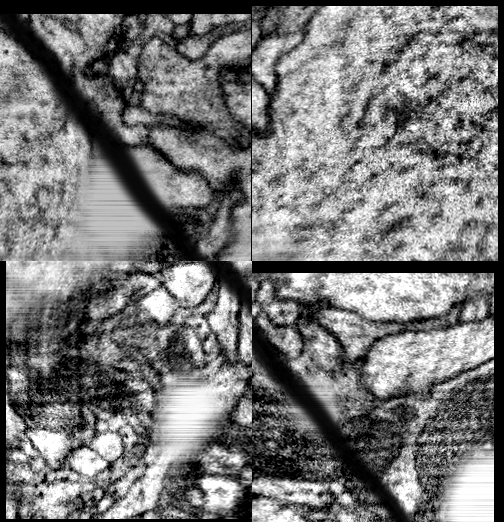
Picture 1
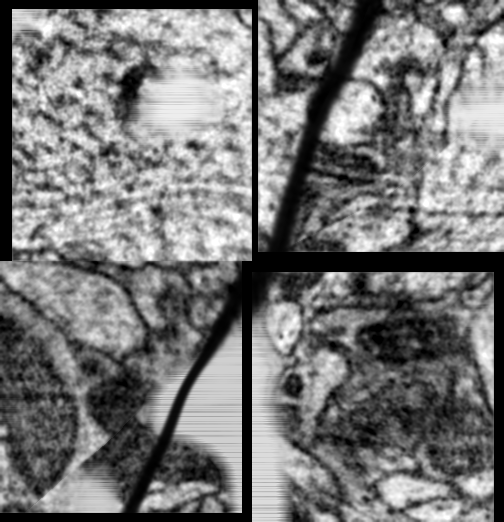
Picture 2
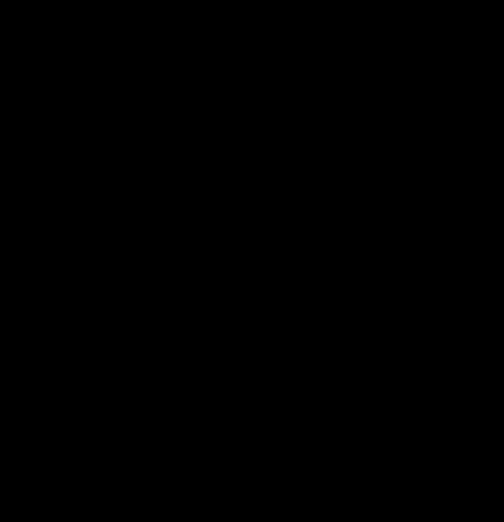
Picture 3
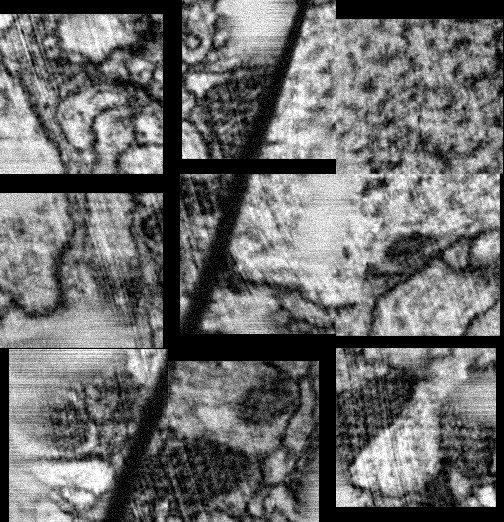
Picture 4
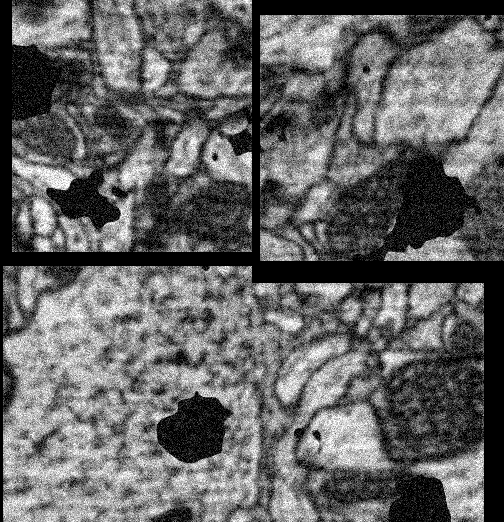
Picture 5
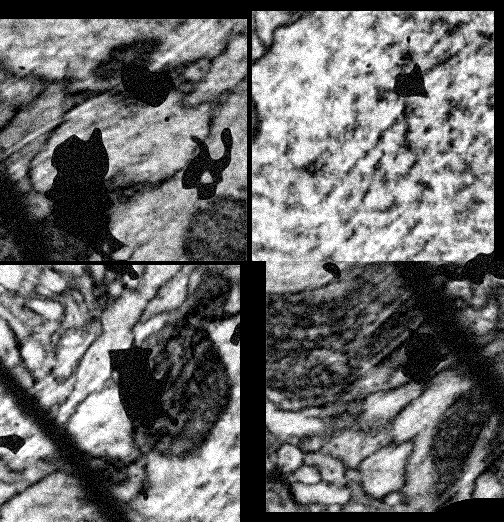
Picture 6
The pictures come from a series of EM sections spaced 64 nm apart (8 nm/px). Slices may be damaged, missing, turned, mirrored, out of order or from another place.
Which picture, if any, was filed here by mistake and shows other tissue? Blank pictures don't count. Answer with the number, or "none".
none

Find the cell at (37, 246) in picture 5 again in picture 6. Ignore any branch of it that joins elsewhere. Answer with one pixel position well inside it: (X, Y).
(328, 495)

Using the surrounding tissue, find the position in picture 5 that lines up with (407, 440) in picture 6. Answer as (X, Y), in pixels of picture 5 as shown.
(125, 204)

